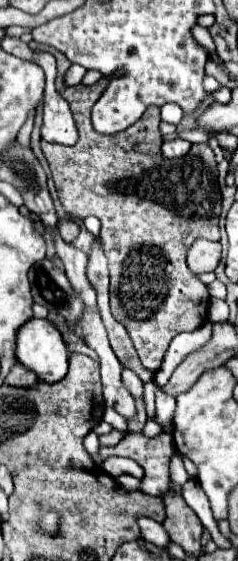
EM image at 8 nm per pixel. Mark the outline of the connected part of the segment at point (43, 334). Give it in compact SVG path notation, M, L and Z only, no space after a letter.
M40 318L24 322L16 334L16 358L42 382L58 382L68 372L68 350L54 324Z

